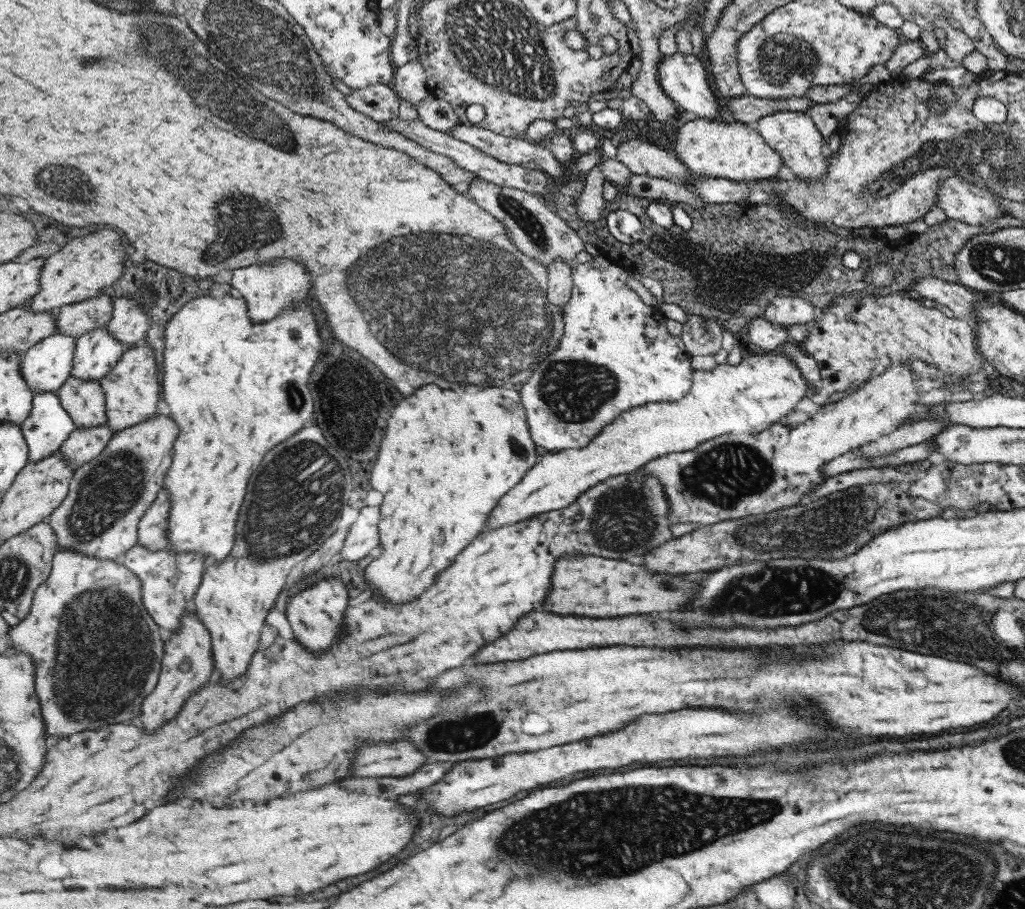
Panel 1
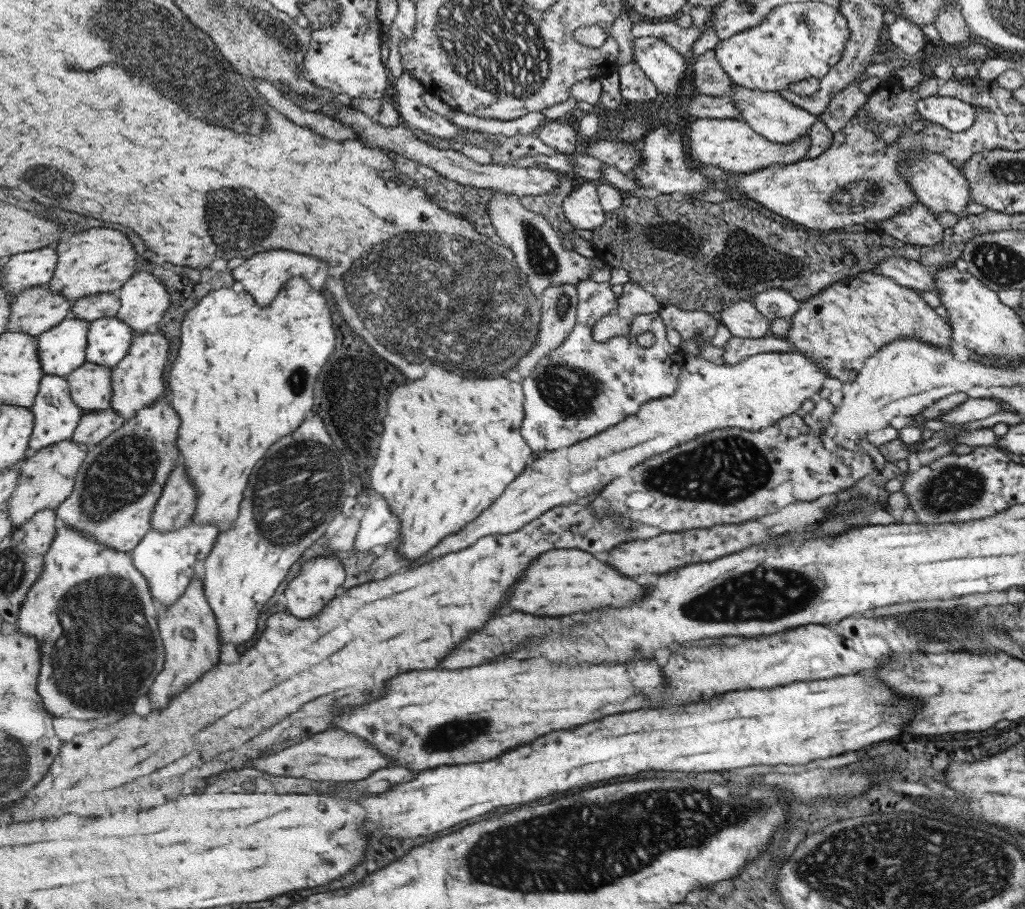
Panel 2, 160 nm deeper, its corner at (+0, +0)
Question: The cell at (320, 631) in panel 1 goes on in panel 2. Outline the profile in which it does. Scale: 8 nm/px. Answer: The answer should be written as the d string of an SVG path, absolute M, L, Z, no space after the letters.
M326 554L307 560L300 567L300 573L288 584L285 593L285 606L295 616L311 619L319 615L337 596L337 590L345 584L345 566L335 554Z

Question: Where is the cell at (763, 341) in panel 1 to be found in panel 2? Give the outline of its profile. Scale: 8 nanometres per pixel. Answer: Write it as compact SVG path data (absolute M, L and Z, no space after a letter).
M738 300L732 303L723 303L721 312L716 319L725 326L732 336L750 339L770 336L770 321L761 316L753 302Z

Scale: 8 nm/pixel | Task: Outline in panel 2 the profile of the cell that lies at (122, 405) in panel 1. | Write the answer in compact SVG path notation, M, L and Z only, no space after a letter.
M153 329L136 337L133 340L132 348L129 350L129 355L125 356L125 359L113 368L113 377L111 377L114 388L112 408L124 416L127 421L143 408L152 407L157 402L157 398L169 394L167 392L169 386L165 380L165 370L169 364L169 352L171 352L169 338Z

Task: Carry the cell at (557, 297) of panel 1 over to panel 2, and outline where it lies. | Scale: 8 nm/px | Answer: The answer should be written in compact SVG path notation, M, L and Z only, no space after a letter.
M554 284L550 286L541 296L542 317L540 322L539 340L537 346L526 354L517 366L517 371L525 379L534 374L541 360L547 358L553 351L565 345L565 341L572 335L576 327L578 306L580 297L578 296L578 287L575 284Z

